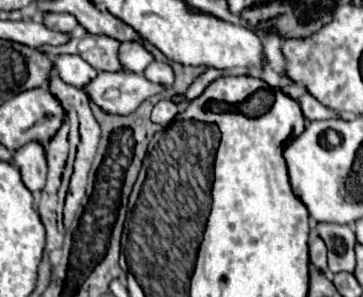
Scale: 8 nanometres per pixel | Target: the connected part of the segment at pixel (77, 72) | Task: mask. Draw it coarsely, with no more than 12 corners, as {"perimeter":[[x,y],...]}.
{"perimeter":[[81,56],[55,60],[61,80],[75,88],[97,76]]}

